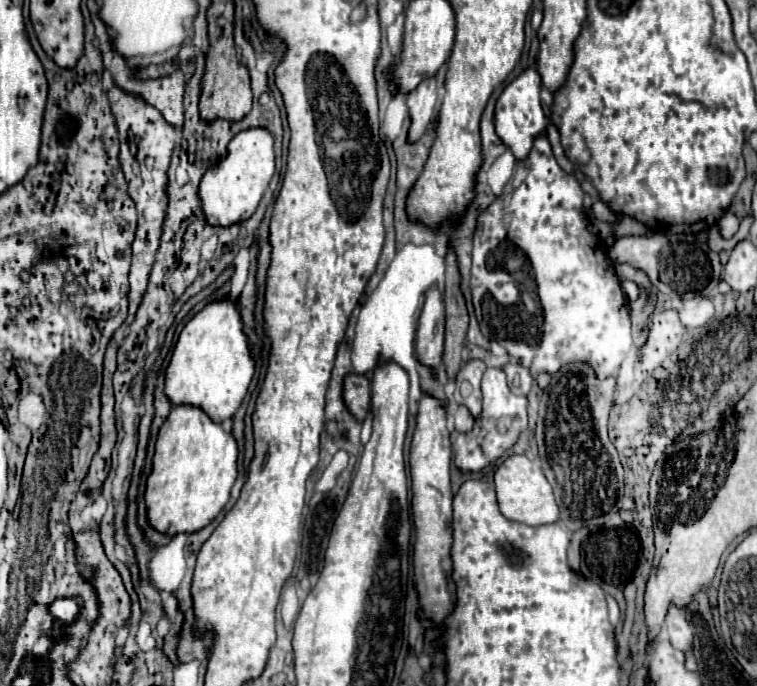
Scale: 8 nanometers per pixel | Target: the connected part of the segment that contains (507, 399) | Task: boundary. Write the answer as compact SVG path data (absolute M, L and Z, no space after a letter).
M487 369L483 375L481 389L483 389L483 413L481 419L477 419L477 427L469 433L451 433L455 465L463 471L481 471L487 463L493 463L509 447L513 447L517 437L527 429L527 397L509 391L505 373L501 369Z

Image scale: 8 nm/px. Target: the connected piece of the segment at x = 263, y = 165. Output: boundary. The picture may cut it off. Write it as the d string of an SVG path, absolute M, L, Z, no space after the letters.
M245 129L233 137L227 147L225 161L219 161L217 167L207 169L199 183L199 201L207 225L213 227L231 227L247 221L263 193L269 187L269 181L275 173L275 153L273 153L273 135L267 129Z

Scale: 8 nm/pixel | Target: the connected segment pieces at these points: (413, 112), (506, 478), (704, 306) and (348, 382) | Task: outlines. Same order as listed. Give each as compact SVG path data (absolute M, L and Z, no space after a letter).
M435 77L423 79L419 87L407 95L407 107L409 107L409 117L411 117L407 143L415 143L423 137L429 121L433 119L435 107L437 107Z
M509 455L495 469L493 479L495 479L499 511L509 521L519 521L525 525L545 525L545 523L555 523L559 519L559 507L555 503L553 489L545 479L539 461L531 461L525 455Z
M695 297L693 301L685 301L683 309L679 311L679 317L681 317L681 323L689 329L695 329L695 327L703 327L709 323L709 319L713 317L715 309L713 309L713 303L705 297Z
M349 373L343 379L343 401L347 411L357 419L363 421L369 407L371 407L371 383L365 375Z

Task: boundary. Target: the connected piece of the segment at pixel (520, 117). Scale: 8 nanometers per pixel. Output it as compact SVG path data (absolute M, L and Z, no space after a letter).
M527 69L503 89L495 105L495 131L499 139L505 143L505 147L511 149L517 161L523 161L529 157L535 137L547 129L547 117L541 109L539 91L541 91L539 73L535 69Z

